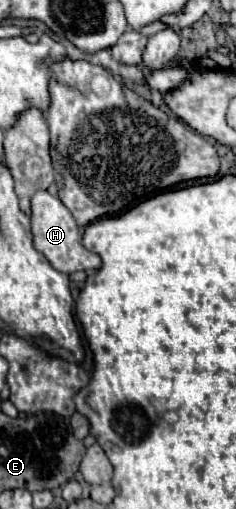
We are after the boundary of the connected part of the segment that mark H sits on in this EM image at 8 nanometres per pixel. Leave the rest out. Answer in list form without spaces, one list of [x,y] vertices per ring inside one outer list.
[[[37,191],[33,195],[33,199],[31,199],[31,227],[33,227],[35,249],[41,251],[57,271],[75,273],[75,271],[91,271],[91,269],[101,267],[101,257],[83,247],[81,229],[75,223],[71,211],[61,203],[59,197],[49,195],[47,191]]]

